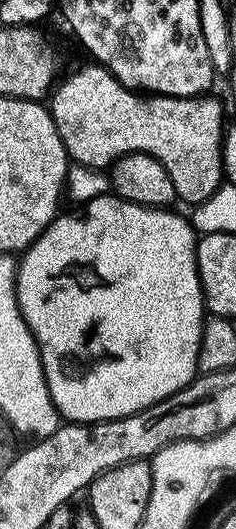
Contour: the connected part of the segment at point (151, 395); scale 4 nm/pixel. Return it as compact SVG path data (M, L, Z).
M105 197L87 203L84 210L75 210L75 215L59 214L54 224L40 236L21 256L18 266L19 309L24 321L38 342L42 355L43 371L47 387L55 408L63 420L70 423L107 423L113 419L132 417L136 413L155 407L176 393L184 390L189 383L199 378L198 358L202 330L208 318L206 298L202 292L202 282L198 272L198 241L191 220L181 219L170 209L138 207L135 203L125 203L117 197Z

